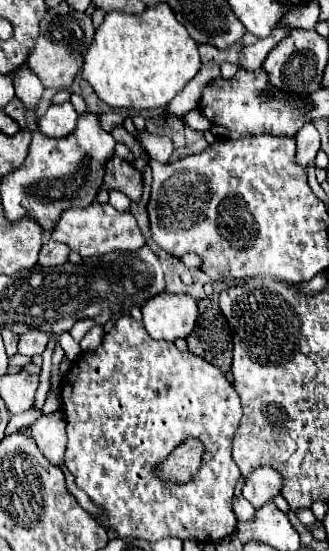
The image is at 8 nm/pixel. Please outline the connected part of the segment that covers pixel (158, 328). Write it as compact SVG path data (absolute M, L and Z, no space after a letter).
M162 293L142 307L142 321L152 339L176 341L188 337L198 315L196 301L186 293Z

